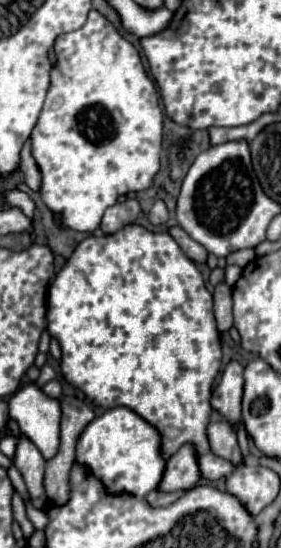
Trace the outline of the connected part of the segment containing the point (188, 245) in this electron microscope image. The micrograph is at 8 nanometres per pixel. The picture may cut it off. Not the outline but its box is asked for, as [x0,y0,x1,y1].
[169,225,207,263]

